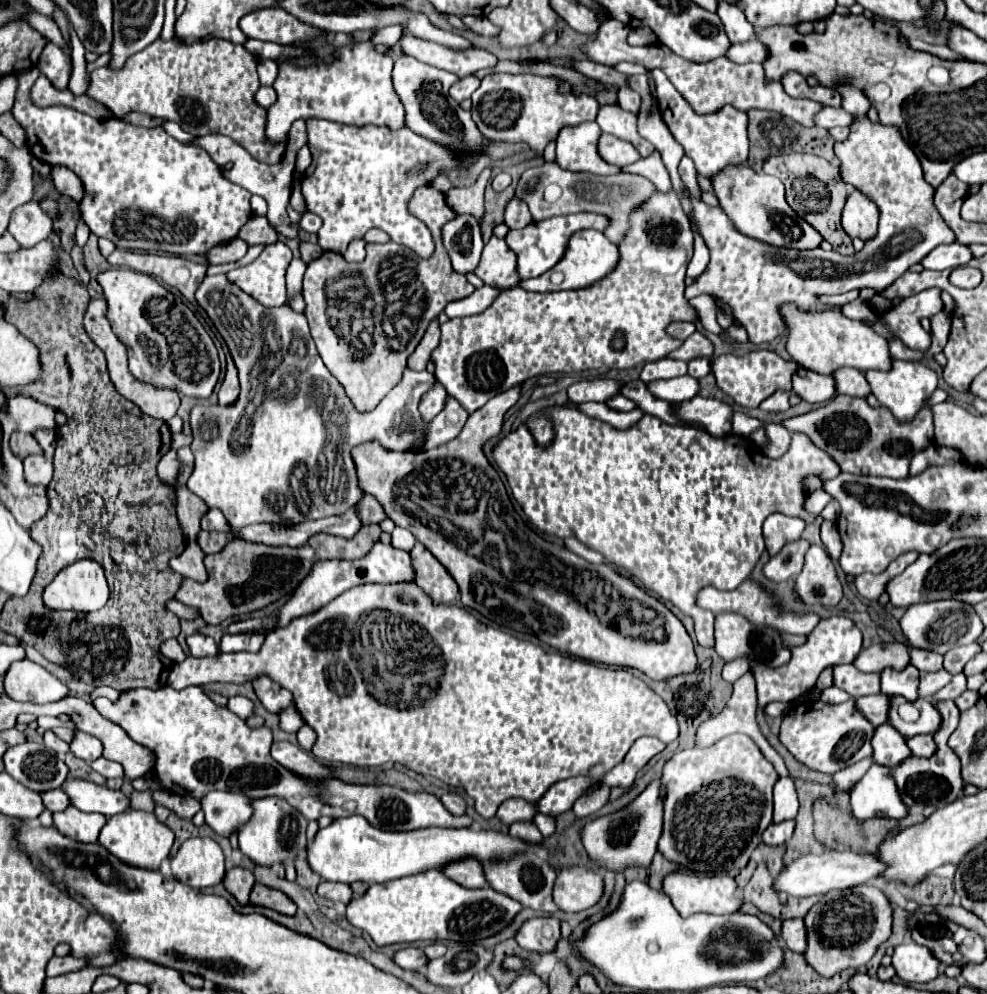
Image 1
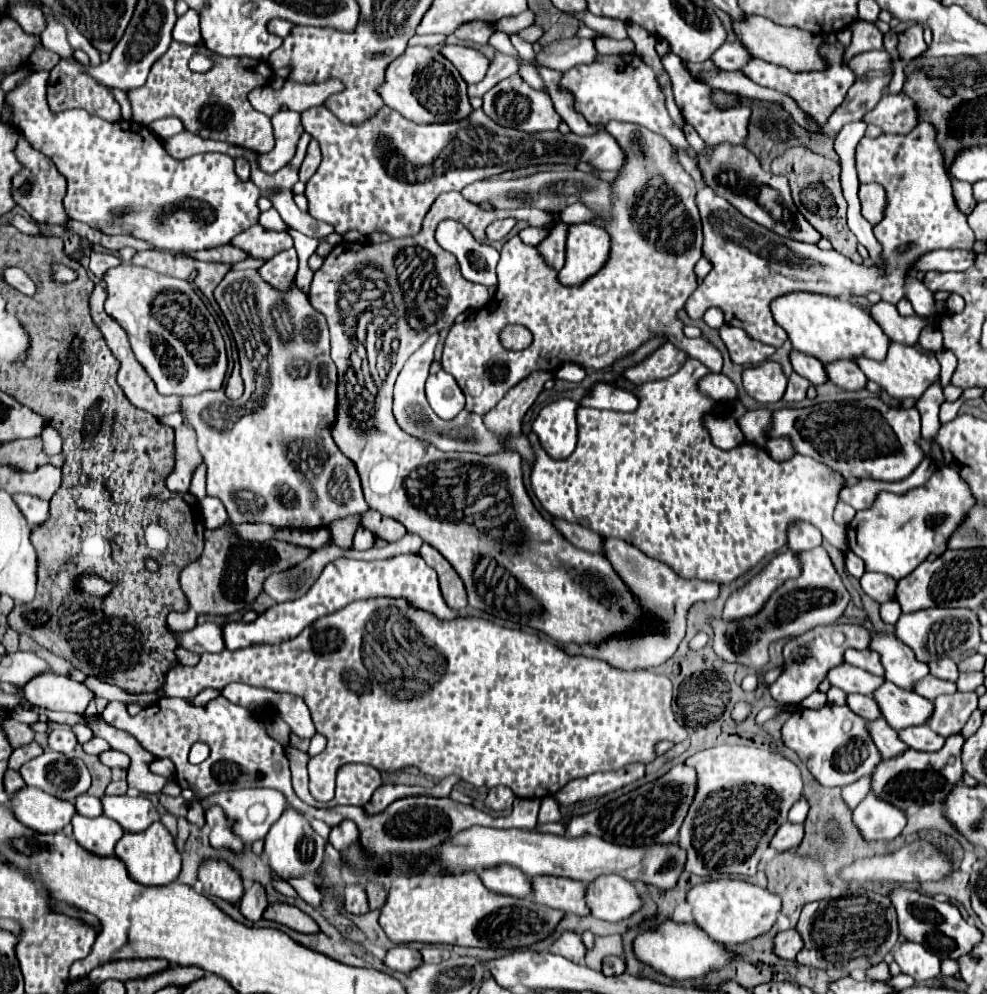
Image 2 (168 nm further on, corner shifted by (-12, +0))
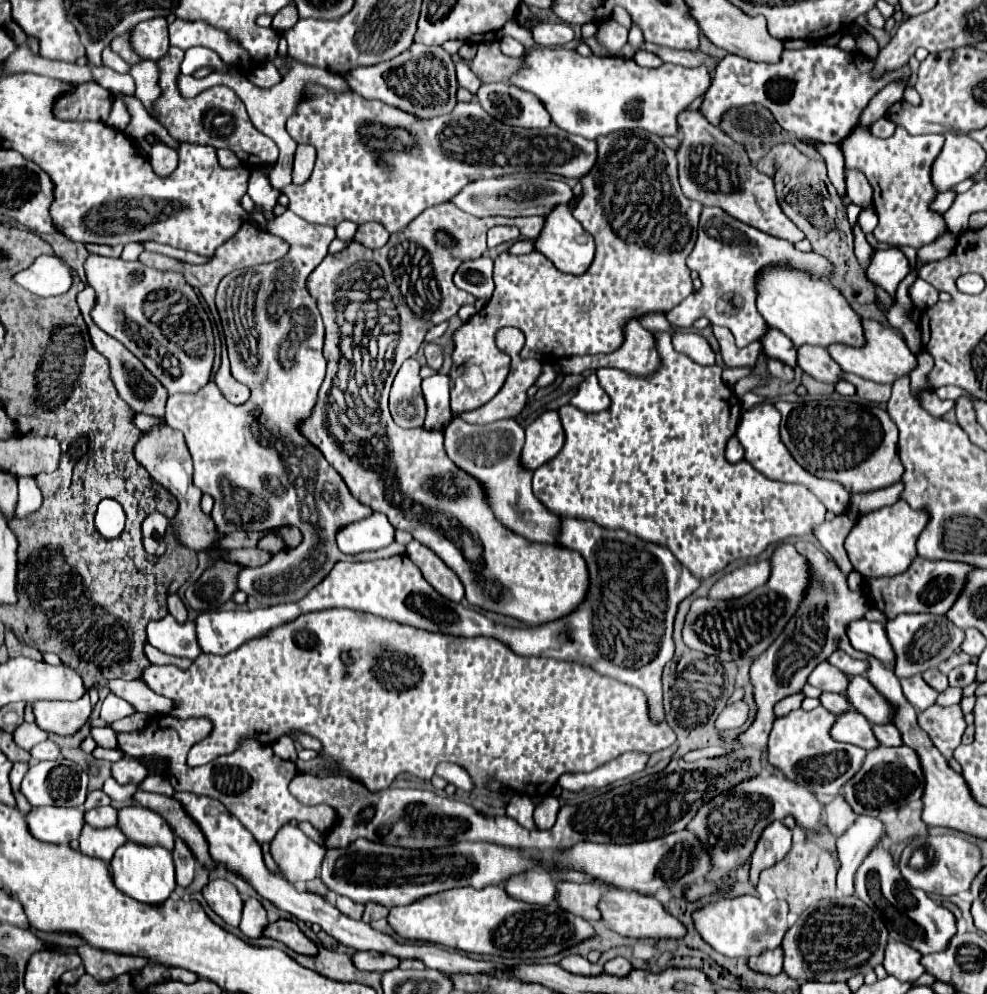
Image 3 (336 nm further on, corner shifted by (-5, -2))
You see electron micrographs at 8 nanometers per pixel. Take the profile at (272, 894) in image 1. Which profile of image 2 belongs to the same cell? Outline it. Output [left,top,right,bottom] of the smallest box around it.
[264,903,318,933]

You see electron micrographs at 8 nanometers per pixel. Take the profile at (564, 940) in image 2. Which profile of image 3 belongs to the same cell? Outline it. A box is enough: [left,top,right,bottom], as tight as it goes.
[561,955,605,977]

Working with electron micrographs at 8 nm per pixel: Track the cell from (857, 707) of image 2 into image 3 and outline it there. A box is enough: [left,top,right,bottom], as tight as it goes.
[819,693,851,715]

